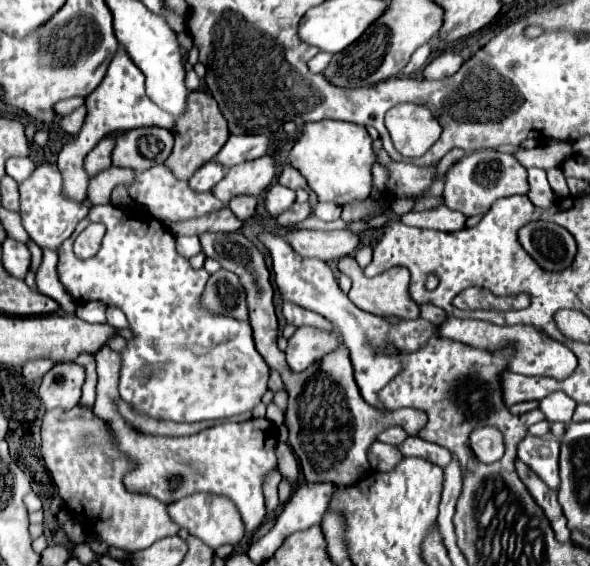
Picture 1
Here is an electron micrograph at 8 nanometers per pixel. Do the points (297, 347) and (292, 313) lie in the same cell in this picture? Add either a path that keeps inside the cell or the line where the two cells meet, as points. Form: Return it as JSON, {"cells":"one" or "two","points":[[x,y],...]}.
{"cells":"two","points":[[297,328],[300,328],[302,326],[311,326],[314,328],[320,328],[322,331],[330,333],[335,331],[335,329]]}

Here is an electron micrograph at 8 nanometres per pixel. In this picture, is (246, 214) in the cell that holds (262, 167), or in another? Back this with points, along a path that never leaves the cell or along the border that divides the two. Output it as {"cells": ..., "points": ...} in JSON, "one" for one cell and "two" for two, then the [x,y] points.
{"cells":"two","points":[[228,205],[230,203],[230,200],[232,200],[232,198],[235,198],[236,196],[257,197]]}

